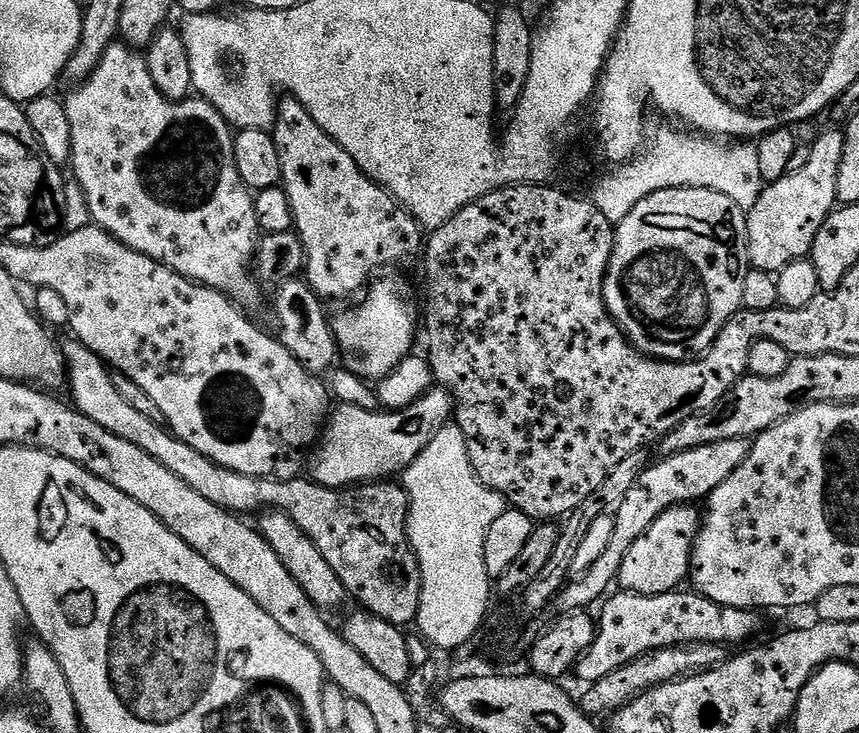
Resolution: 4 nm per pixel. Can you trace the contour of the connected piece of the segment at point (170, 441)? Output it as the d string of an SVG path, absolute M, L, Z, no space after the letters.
M68 338L68 341L63 341L62 351L66 365L66 388L67 391L72 391L71 403L82 414L86 414L90 422L98 422L102 430L110 430L110 434L118 434L118 438L126 438L126 442L138 446L138 450L146 450L150 458L158 458L158 462L162 462L162 466L166 466L170 474L178 474L178 478L182 478L186 486L191 486L196 493L202 494L202 498L214 502L214 506L222 506L227 512L237 514L256 511L259 513L261 510L285 512L290 519L298 522L302 534L306 534L310 542L318 546L322 558L326 558L334 574L342 578L342 586L346 586L349 597L353 601L357 600L360 603L357 605L363 611L373 612L378 618L397 626L411 625L415 621L420 605L420 567L416 556L412 553L412 542L408 538L407 487L400 485L399 488L398 485L392 484L396 482L369 482L347 488L327 488L311 478L274 480L267 476L247 476L238 474L234 470L226 470L210 458L198 454L194 446L186 446L186 442L173 436L167 427L150 422L150 418L134 410L134 406L130 406L130 402L126 402L122 394L118 394L108 365L81 340Z

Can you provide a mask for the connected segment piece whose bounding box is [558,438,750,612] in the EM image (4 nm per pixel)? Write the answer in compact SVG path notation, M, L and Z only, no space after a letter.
M730 438L665 456L657 459L657 464L656 461L649 463L638 482L630 486L626 498L622 498L622 502L614 509L614 535L606 546L606 554L602 554L602 558L598 558L598 562L594 562L594 566L590 566L586 574L569 579L564 585L558 597L561 609L578 612L591 609L595 600L603 601L609 595L608 587L617 583L622 558L626 558L630 546L634 546L634 542L638 542L638 538L642 538L642 534L646 534L646 530L650 530L650 526L654 526L654 522L659 516L666 514L666 510L707 501L708 495L718 490L718 486L722 486L722 482L726 482L726 478L730 478L730 474L734 474L734 470L738 470L738 466L746 460L749 447L748 440Z

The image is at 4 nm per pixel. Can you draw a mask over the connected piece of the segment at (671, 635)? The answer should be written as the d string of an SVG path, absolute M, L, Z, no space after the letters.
M620 590L617 596L609 595L603 601L604 609L598 615L594 642L576 663L574 676L584 680L585 685L593 684L647 652L663 648L685 648L688 644L730 646L732 642L742 642L752 637L764 626L764 620L760 617L763 615L757 609L722 606L695 590L684 591L643 596Z

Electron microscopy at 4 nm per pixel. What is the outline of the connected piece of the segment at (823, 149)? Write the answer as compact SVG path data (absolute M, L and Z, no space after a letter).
M843 131L822 133L816 141L811 141L810 158L806 161L806 166L802 166L802 170L789 172L788 175L771 181L758 198L758 202L754 202L754 206L747 209L748 262L752 268L775 274L790 266L790 262L811 257L814 238L818 238L818 230L822 230L822 222L826 222L826 218L838 204L836 199L838 162L842 162L843 145Z

